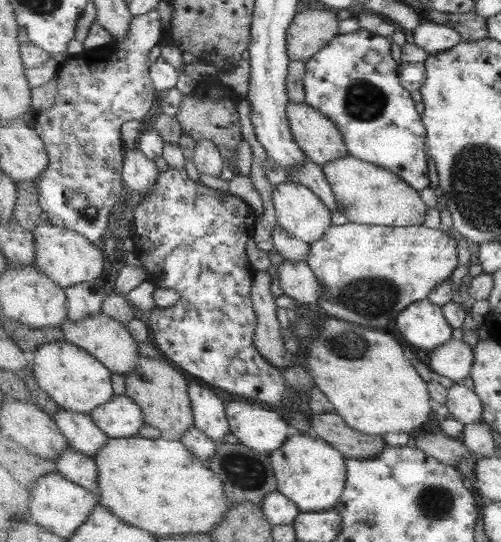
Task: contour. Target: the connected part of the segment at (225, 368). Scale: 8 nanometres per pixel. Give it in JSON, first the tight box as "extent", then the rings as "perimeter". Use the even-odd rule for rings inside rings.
{"extent":[129,166,316,411],"perimeter":[[[168,166],[166,171],[160,171],[158,183],[154,185],[151,195],[139,199],[134,215],[129,241],[134,254],[148,270],[148,281],[156,284],[157,288],[176,289],[182,295],[174,306],[156,307],[150,316],[157,350],[162,357],[202,382],[240,395],[247,401],[256,401],[279,411],[292,405],[307,410],[306,395],[316,386],[316,382],[302,359],[306,349],[298,336],[292,329],[283,329],[286,350],[298,355],[298,365],[293,367],[280,369],[272,365],[256,348],[255,333],[259,319],[252,301],[256,270],[246,255],[246,247],[255,235],[258,215],[253,213],[248,203],[228,191],[212,189],[200,181],[193,181],[185,169]]]}

